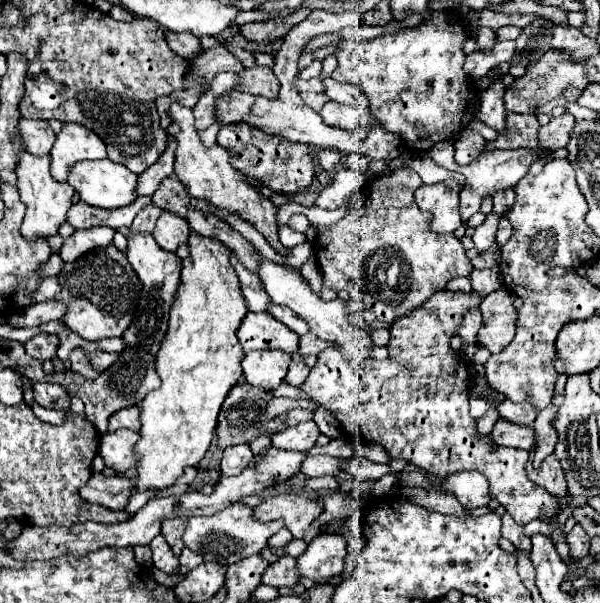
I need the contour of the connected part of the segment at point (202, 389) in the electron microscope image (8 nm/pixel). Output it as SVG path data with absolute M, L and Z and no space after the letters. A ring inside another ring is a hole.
M197 232L189 234L189 256L183 260L181 268L181 286L177 290L167 336L155 356L155 370L161 378L161 386L151 390L141 402L141 440L137 444L139 472L137 472L137 488L135 490L151 490L151 488L167 488L173 486L175 480L183 474L185 466L197 466L205 456L213 432L217 426L219 408L227 396L227 392L241 378L241 360L245 356L239 340L237 328L243 322L243 316L249 312L247 302L239 288L239 278L231 268L229 256L231 250L217 238L207 238Z

